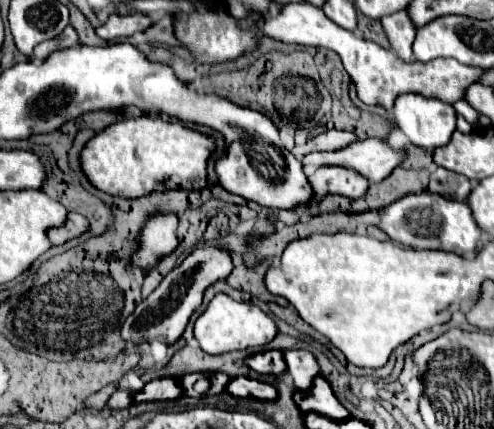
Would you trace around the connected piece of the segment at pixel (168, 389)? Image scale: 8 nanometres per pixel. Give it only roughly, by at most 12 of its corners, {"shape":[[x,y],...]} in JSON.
{"shape":[[159,378],[133,394],[133,402],[175,400],[181,396],[173,378]]}

